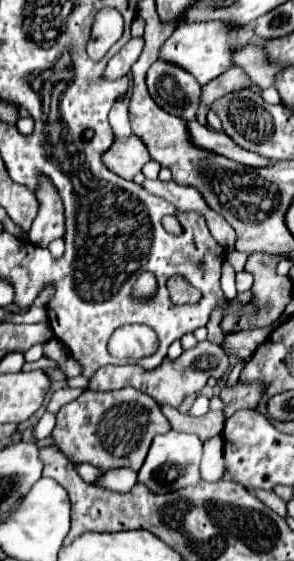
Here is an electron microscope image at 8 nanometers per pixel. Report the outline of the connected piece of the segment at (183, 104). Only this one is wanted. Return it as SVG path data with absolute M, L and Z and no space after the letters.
M155 61L147 71L145 83L153 101L163 111L185 121L195 119L201 85L193 79L193 75L175 65Z

